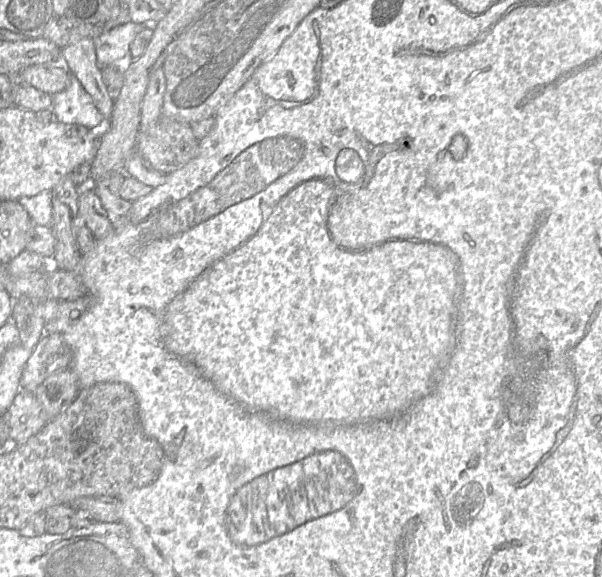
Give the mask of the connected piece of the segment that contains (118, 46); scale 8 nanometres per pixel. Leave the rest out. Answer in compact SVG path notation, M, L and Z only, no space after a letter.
M129 21L128 23L116 26L109 31L101 31L94 38L94 45L96 51L97 62L101 67L108 65L126 65L133 60L129 55L129 47L136 35L141 32L147 26L154 26L142 23L134 23Z

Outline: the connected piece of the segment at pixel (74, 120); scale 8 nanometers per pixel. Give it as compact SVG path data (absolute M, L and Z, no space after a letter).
M70 74L65 89L52 95L53 118L66 124L79 124L91 129L104 122L103 115L78 78Z

